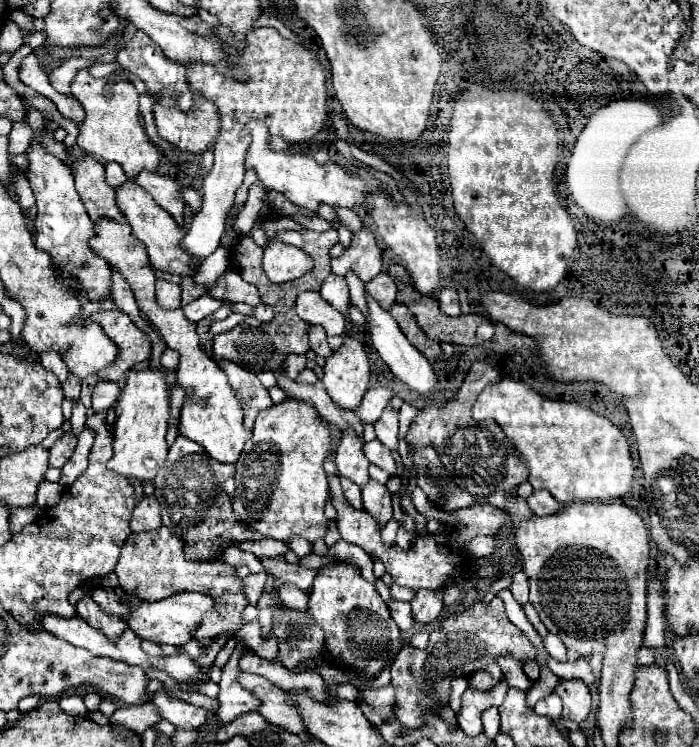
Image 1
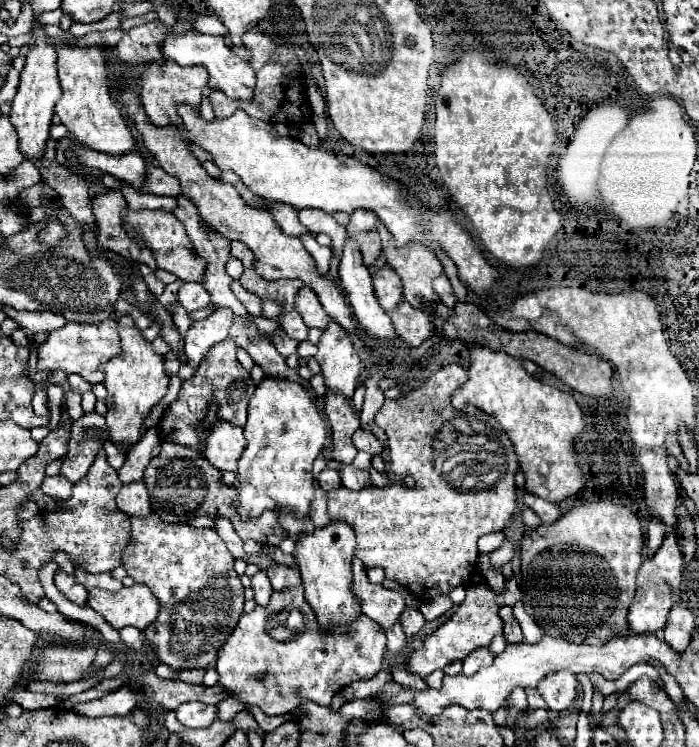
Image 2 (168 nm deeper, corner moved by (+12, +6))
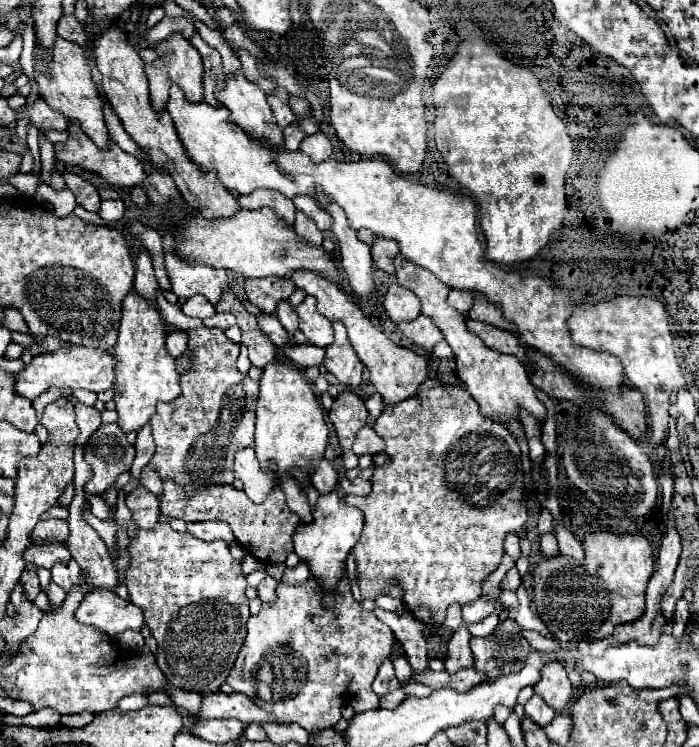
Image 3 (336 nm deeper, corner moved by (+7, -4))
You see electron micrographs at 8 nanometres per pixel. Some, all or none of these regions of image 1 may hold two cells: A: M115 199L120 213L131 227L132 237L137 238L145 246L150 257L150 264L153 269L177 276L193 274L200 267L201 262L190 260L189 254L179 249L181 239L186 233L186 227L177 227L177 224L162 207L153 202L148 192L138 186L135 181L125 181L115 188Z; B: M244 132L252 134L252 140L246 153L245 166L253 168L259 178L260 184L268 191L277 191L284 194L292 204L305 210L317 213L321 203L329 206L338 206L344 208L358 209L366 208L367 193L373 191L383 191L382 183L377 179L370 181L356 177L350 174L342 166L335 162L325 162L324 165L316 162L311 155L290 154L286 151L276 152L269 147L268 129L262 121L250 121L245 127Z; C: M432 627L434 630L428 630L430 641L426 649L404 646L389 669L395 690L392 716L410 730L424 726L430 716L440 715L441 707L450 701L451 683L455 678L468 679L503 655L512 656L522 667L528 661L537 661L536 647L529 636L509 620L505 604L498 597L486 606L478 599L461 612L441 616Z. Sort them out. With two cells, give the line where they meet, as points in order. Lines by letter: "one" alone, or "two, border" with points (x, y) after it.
A: one
B: one
C: one

